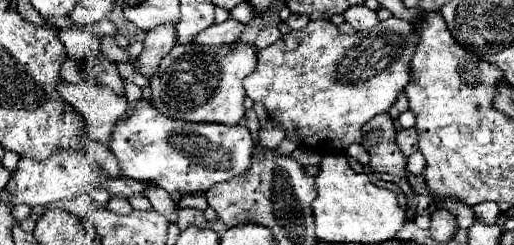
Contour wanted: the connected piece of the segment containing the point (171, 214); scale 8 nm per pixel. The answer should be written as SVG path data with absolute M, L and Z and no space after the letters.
M151 185L147 188L146 197L152 204L153 209L158 213L163 213L171 223L177 221L177 211L179 207L173 203L169 194L159 186Z

